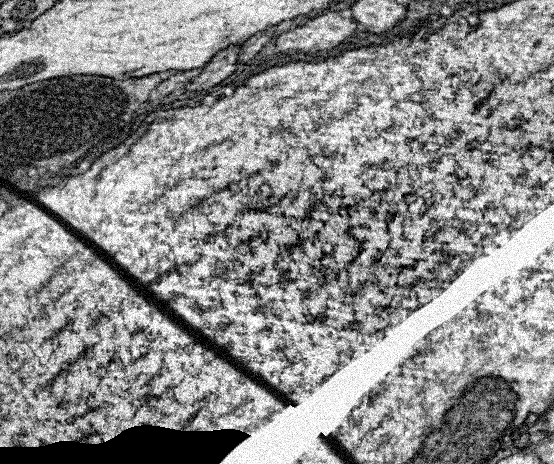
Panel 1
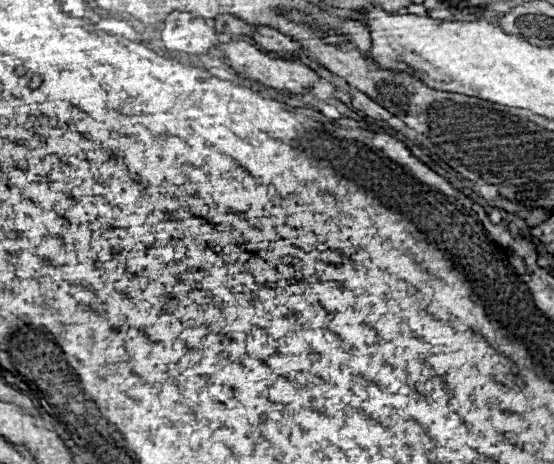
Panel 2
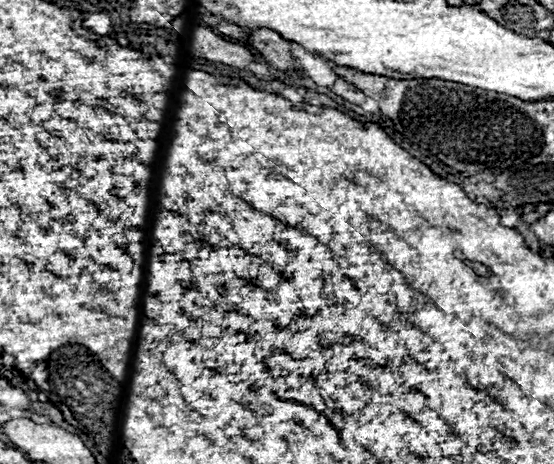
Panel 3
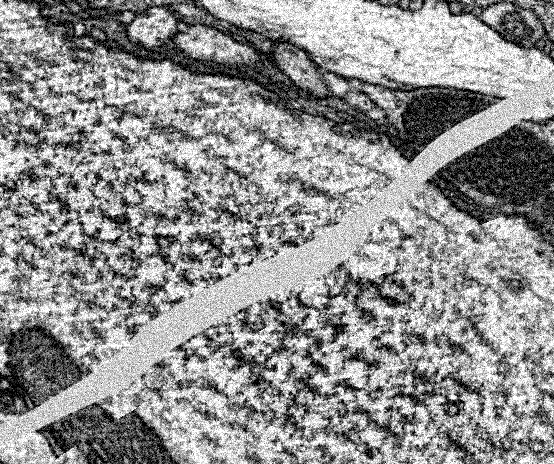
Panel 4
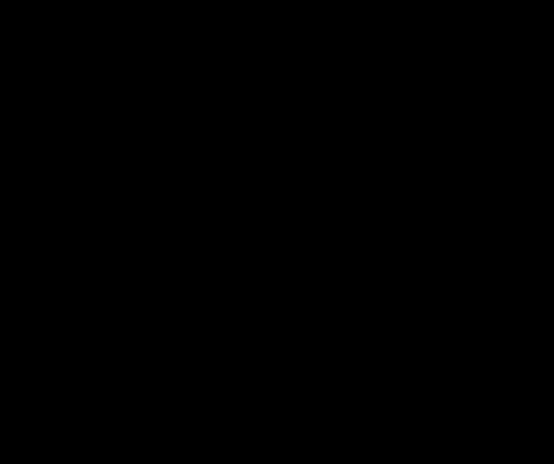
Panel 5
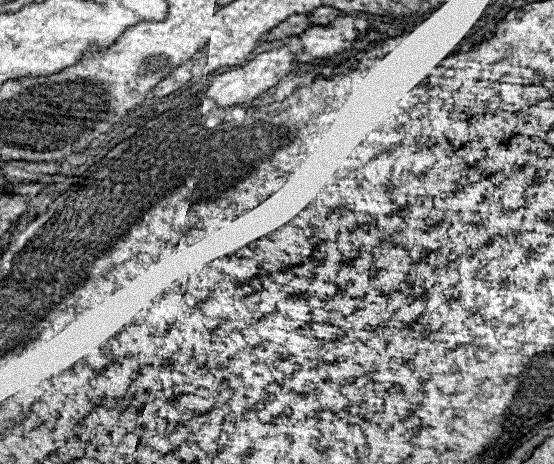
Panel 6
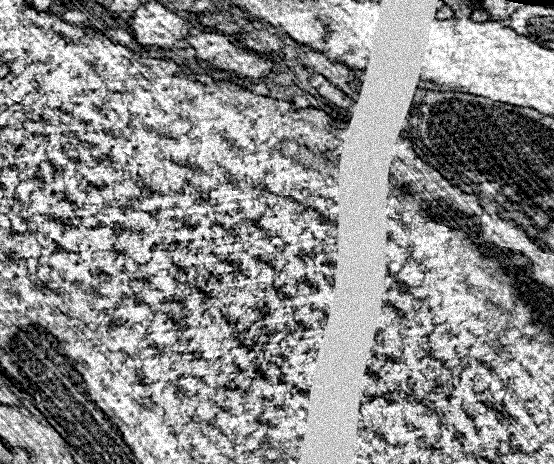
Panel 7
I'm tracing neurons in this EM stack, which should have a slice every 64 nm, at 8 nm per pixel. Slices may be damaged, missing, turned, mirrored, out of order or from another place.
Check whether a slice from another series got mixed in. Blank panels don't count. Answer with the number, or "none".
none

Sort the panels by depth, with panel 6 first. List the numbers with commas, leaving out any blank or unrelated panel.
6, 2, 7, 3, 4, 1

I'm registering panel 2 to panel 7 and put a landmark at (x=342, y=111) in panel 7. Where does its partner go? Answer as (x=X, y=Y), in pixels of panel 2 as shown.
(x=379, y=122)

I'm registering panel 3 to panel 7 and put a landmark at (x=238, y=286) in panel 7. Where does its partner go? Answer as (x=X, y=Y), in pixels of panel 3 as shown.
(x=240, y=294)

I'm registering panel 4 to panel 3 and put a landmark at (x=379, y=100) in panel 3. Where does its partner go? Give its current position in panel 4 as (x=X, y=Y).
(x=385, y=111)

